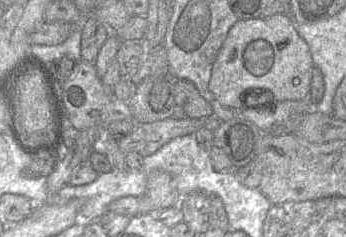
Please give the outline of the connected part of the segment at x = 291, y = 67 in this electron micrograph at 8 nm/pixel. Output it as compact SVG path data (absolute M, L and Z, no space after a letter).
M289 16L239 19L230 28L216 56L208 88L219 104L236 111L245 107L247 97L255 97L257 106L303 100L309 97L313 68L309 46Z

